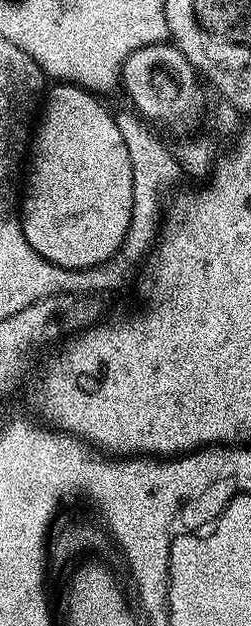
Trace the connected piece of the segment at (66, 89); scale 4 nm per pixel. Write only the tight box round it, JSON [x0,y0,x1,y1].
[20,82,132,268]

